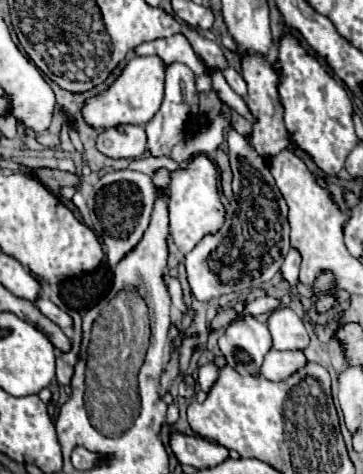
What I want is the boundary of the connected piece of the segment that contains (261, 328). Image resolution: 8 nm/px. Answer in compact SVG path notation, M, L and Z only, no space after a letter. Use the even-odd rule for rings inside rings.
M252 316L234 320L220 336L220 350L228 360L228 366L240 374L260 374L262 360L270 348L272 336L268 326Z

